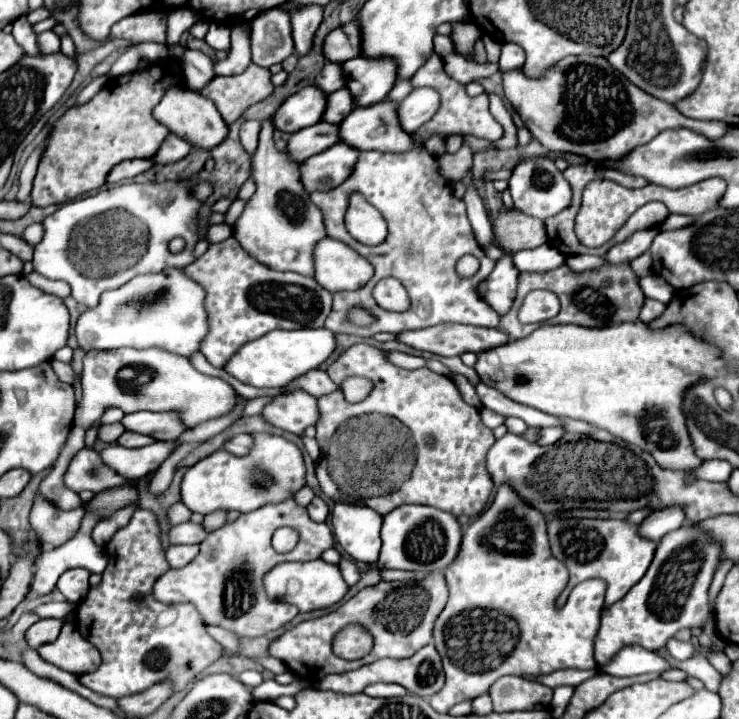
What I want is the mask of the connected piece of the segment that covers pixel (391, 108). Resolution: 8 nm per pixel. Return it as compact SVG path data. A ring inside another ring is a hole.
M382 100L376 106L354 108L340 122L340 138L358 150L378 150L378 152L406 152L412 148L412 138L400 128L400 120L396 118L396 104L390 100Z

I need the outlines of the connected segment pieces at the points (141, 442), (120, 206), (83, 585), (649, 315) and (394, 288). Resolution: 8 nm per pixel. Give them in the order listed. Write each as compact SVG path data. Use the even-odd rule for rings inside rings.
M124 432L118 438L118 444L124 446L124 448L142 448L142 446L154 444L154 440L152 440L152 436L144 436L144 434L138 434L138 432Z
M180 180L180 182L148 182L148 184L122 184L110 190L96 192L92 196L82 196L72 202L62 204L54 214L44 220L46 234L34 250L34 270L50 280L64 280L72 288L72 298L84 306L96 306L98 298L106 290L116 290L124 286L128 280L148 272L160 272L166 266L186 268L192 264L194 246L198 244L198 212L202 202L192 194L194 182ZM172 238L184 238L186 248L180 254L170 254L168 242Z
M86 568L66 570L58 580L58 590L64 594L64 598L68 602L78 604L86 596L86 592L90 590L88 576L90 576L90 572Z
M646 298L644 304L642 304L642 310L640 310L640 320L642 322L652 322L656 316L660 316L664 312L664 304L660 304L658 300L652 300L652 298Z
M384 278L374 288L374 300L380 308L390 312L404 312L408 294L404 292L404 286L394 278Z

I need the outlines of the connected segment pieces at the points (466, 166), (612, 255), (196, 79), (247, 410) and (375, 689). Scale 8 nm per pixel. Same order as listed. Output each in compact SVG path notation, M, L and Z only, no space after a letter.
M462 144L462 148L456 154L442 154L440 156L440 172L442 176L448 176L448 180L458 182L462 180L472 168L472 148L468 144Z
M640 230L632 238L628 238L626 242L616 244L606 254L606 260L608 262L632 262L634 258L638 258L642 252L648 250L652 238L654 238L654 230Z
M186 50L182 56L182 74L190 90L202 90L216 76L212 68L212 58L200 50Z
M254 398L254 400L248 400L246 406L244 406L242 416L256 416L256 414L260 414L264 404L268 404L268 402L272 402L272 398Z
M380 682L380 684L368 686L364 690L364 694L376 696L376 698L392 698L392 696L404 696L404 694L408 694L408 690L402 688L402 686L396 686L396 684L382 684Z

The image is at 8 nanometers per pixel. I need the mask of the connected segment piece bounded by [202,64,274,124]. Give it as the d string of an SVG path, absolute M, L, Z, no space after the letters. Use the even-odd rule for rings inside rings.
M250 64L242 74L238 76L222 76L222 80L212 80L202 94L210 98L218 112L224 116L224 122L234 122L242 112L268 98L272 94L274 86L270 82L272 74L268 68L258 68L256 64Z

